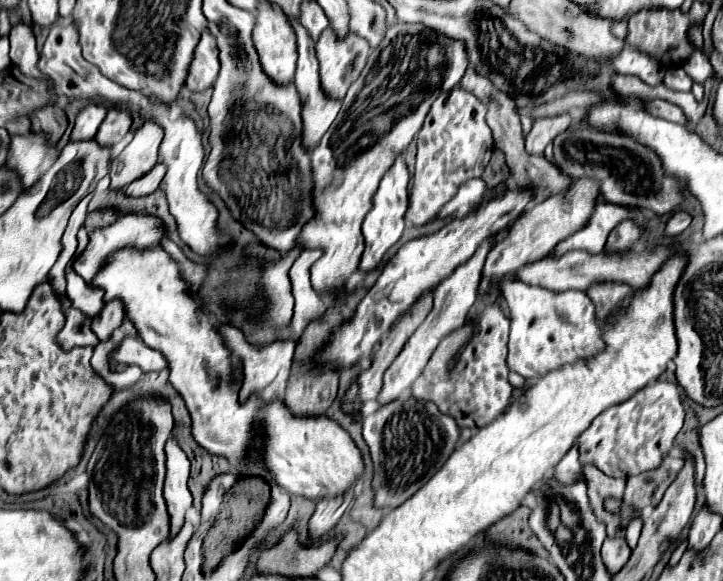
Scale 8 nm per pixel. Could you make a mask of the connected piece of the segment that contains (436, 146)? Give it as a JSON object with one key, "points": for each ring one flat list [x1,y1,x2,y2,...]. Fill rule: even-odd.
{"points":[[460,86,442,94,434,102,416,140,418,142,416,172,410,206,406,210,408,224,414,226,426,224,456,194,462,182,482,176,494,148,494,140,484,116,486,106,474,94,466,92]]}

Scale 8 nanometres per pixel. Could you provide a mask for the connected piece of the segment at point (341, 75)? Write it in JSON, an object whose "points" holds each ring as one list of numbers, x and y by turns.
{"points":[[326,28,316,44,316,58,320,64,320,86,332,100,342,100,350,84,360,76,370,46,362,38,348,34,346,42,334,42,334,34]]}

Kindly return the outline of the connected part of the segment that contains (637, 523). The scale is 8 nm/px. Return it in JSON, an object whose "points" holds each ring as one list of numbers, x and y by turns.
{"points":[[634,518,634,522,630,522,630,524,626,526,626,534,624,534,624,538,626,538,630,550,636,548,636,542,638,542,640,530,642,530,642,520,640,520,640,518]]}

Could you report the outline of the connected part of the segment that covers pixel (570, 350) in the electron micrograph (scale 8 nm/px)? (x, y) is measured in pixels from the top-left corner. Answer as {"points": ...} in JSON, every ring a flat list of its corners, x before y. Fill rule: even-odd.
{"points":[[502,278,498,288,510,310,508,368,512,372,518,372,524,378,538,378,602,350,604,342,600,336,600,324,596,324,594,318,594,304,584,292,566,290,554,294,540,286,514,282,512,278]]}

